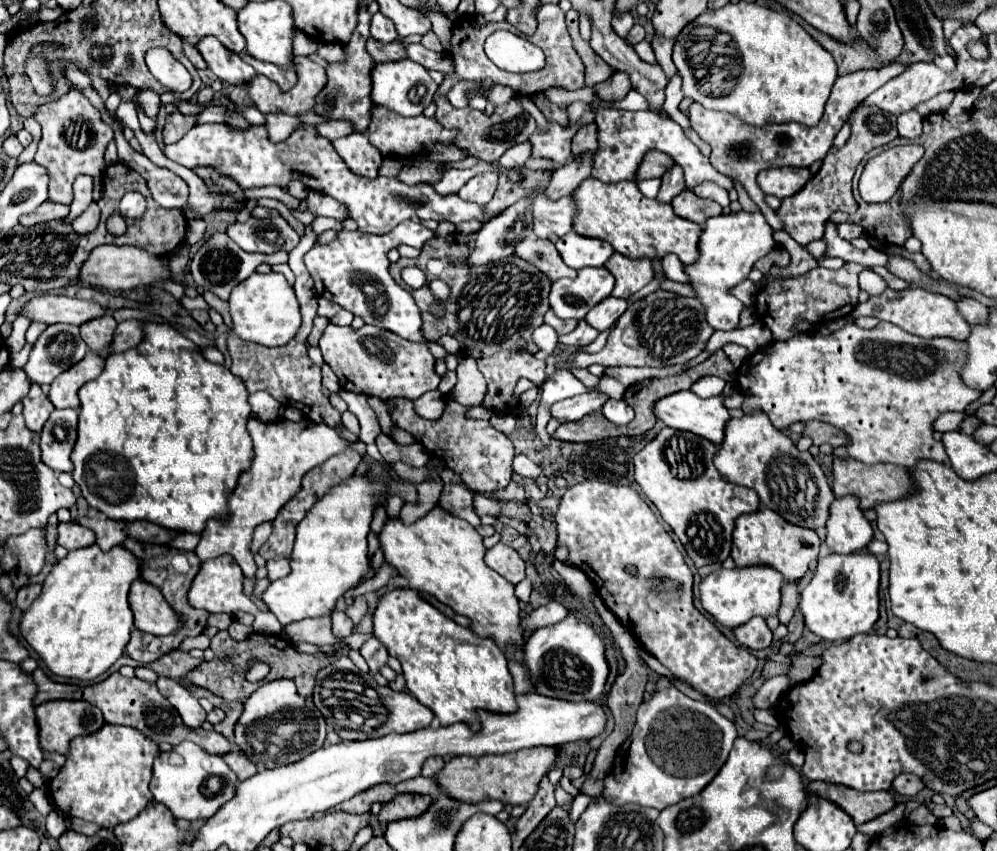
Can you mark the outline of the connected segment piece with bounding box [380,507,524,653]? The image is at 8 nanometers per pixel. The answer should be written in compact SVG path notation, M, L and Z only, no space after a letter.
M434 507L426 517L412 525L404 525L400 519L388 519L380 533L380 545L386 563L394 565L400 575L408 579L410 589L430 593L444 605L452 607L454 613L468 617L472 633L482 639L492 639L502 653L510 645L514 645L516 651L524 649L520 601L514 593L514 585L484 563L486 547L468 521L444 513L440 507Z

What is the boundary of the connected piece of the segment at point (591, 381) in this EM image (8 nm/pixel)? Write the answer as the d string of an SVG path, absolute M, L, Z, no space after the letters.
M572 369L572 373L574 373L574 377L576 377L576 379L580 379L588 389L590 389L590 387L594 387L594 385L600 381L600 377L592 375L588 369Z

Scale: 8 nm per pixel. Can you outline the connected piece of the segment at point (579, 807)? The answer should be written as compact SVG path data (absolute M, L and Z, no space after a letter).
M580 795L578 799L574 799L574 805L572 805L572 809L570 809L570 819L572 821L578 821L578 817L580 817L580 813L588 807L588 803L592 801L592 797L586 797L586 795Z

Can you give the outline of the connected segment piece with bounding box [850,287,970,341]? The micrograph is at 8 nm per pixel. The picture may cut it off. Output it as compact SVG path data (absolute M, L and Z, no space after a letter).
M912 287L900 293L894 293L896 297L890 297L890 293L884 293L880 297L870 297L866 303L858 305L850 317L852 321L856 321L862 315L868 317L876 317L880 321L888 321L892 325L898 325L900 329L904 329L906 333L924 337L924 339L934 339L934 337L950 337L954 341L966 341L970 335L970 325L966 323L966 319L958 313L956 303L944 295L934 295L926 289L920 287Z

